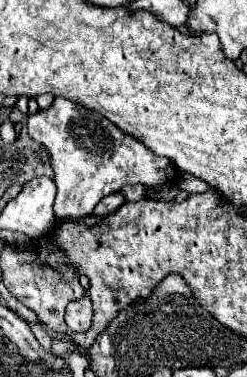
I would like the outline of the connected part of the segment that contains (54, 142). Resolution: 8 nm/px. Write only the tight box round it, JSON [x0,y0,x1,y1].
[28,97,176,221]

